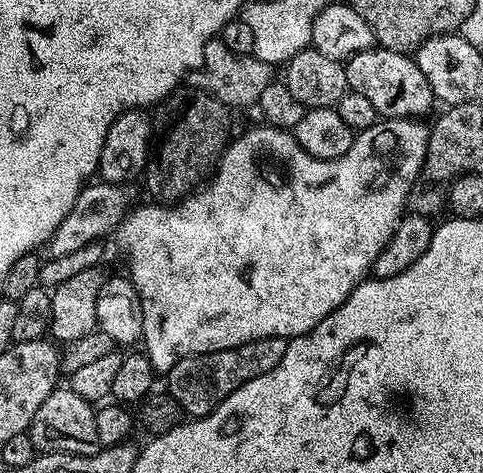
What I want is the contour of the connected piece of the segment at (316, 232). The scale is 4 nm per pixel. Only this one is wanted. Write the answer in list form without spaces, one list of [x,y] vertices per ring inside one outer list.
[[[386,118],[379,120],[371,128],[360,131],[354,137],[351,148],[342,158],[312,158],[288,129],[280,129],[272,124],[253,126],[246,132],[245,138],[230,141],[225,147],[220,163],[204,188],[198,189],[187,198],[173,205],[152,204],[153,206],[134,205],[115,231],[117,246],[125,253],[129,261],[127,277],[137,290],[142,304],[143,350],[151,364],[162,372],[173,369],[178,359],[193,357],[196,354],[213,353],[221,349],[233,349],[245,346],[248,342],[257,342],[260,338],[297,338],[300,334],[311,332],[335,308],[347,300],[347,296],[360,282],[366,281],[372,271],[379,252],[391,240],[395,228],[401,223],[407,210],[409,194],[427,156],[429,146],[419,146],[413,140],[411,132],[412,118]]]

